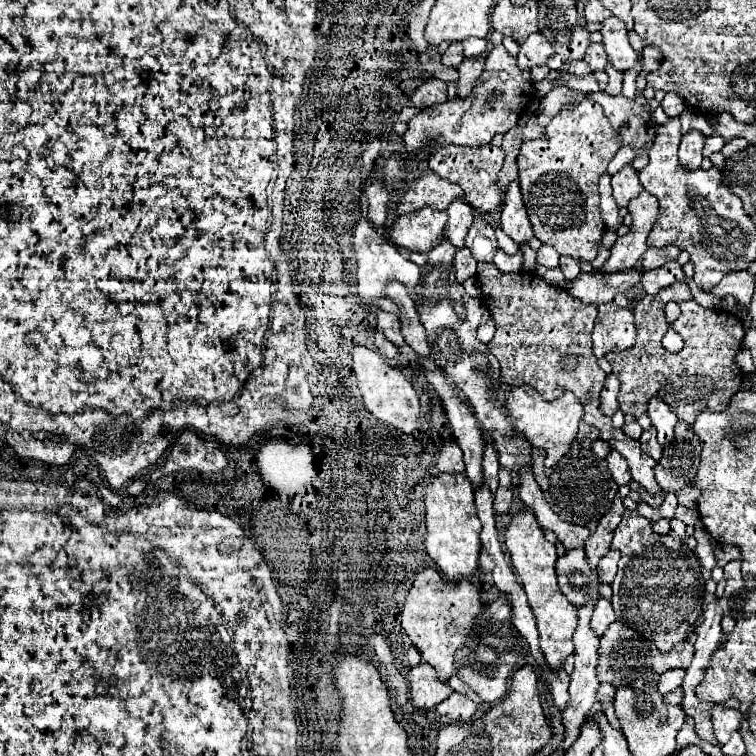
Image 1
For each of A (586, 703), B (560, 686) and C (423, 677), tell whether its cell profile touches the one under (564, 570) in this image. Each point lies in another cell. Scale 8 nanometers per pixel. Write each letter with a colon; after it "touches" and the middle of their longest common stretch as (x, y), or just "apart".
A: touches (586, 602)
B: apart
C: apart

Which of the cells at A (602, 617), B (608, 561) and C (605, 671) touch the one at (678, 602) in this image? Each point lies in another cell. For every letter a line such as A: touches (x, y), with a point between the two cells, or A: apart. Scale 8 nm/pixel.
A: touches (613, 609)
B: touches (617, 563)
C: touches (649, 639)

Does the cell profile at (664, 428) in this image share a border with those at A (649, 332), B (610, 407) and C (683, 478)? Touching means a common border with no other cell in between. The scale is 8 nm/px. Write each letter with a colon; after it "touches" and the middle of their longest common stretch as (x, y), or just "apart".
A: touches (665, 402)
B: apart
C: touches (673, 435)

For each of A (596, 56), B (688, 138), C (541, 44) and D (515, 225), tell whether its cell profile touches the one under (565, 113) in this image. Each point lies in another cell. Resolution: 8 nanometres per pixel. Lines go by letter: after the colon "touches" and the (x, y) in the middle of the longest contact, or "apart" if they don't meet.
A: apart
B: apart
C: apart
D: touches (525, 207)

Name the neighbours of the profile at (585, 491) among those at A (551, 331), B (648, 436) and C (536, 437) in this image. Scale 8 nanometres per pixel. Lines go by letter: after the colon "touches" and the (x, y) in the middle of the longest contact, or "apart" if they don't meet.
A: touches (592, 426)
B: apart
C: touches (546, 456)

